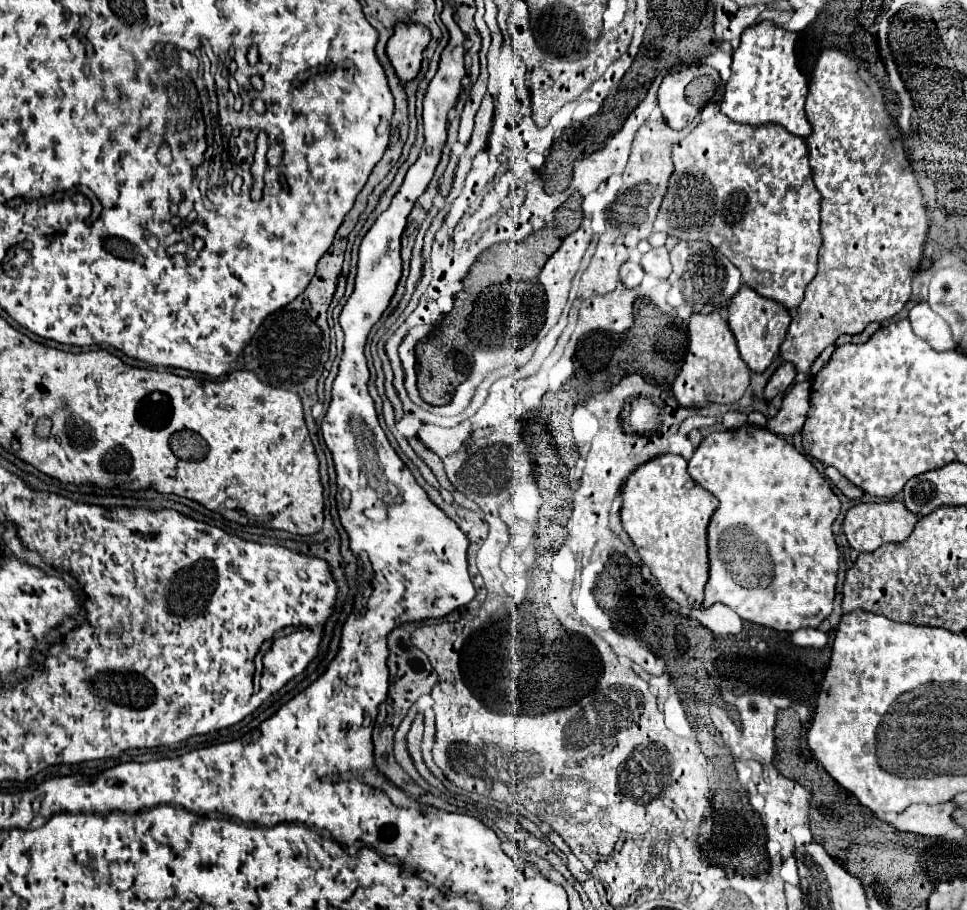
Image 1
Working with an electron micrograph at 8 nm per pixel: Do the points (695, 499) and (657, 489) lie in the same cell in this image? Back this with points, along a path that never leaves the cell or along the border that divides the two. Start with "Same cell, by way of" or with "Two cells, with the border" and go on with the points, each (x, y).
Same cell, by way of (672, 508)

